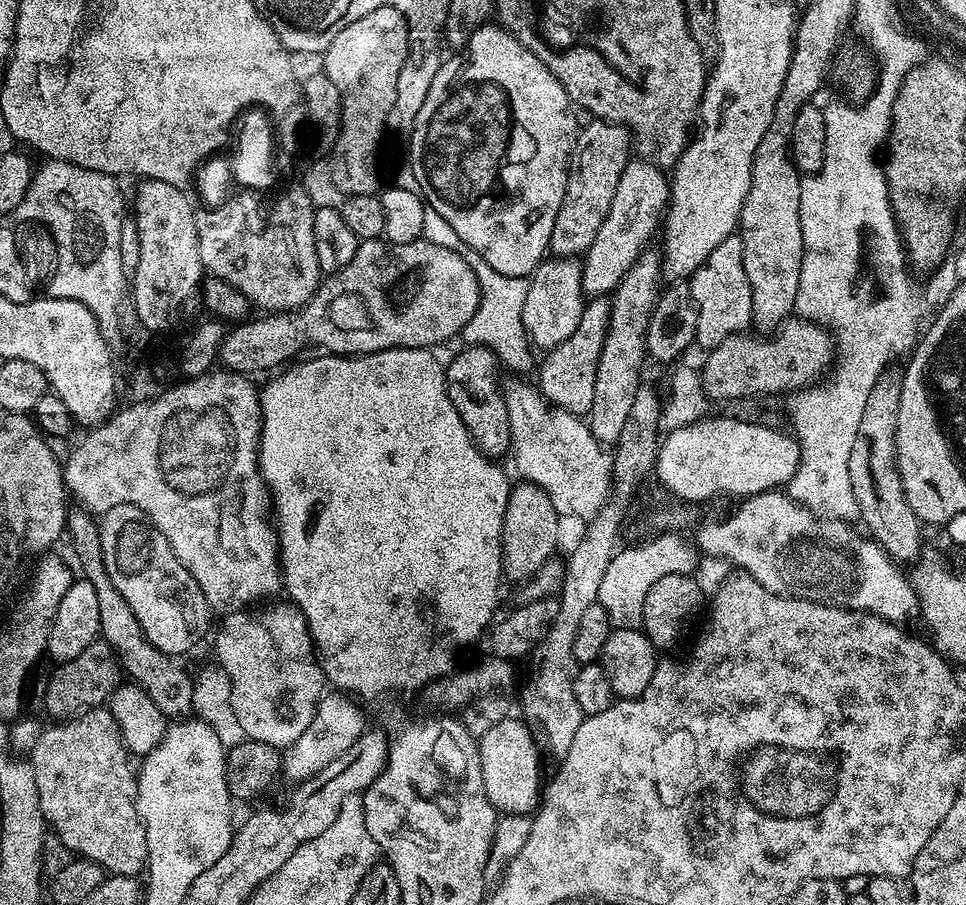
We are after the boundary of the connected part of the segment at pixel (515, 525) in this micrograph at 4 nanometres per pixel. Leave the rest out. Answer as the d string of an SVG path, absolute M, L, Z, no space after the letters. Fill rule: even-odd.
M540 487L530 490L513 489L508 496L500 530L501 563L505 577L526 582L540 571L541 566L553 557L560 532L560 515L549 496Z

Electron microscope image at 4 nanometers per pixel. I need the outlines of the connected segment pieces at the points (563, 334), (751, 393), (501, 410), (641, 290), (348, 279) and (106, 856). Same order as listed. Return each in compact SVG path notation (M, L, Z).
M553 257L541 261L529 279L526 302L523 304L523 328L529 343L542 352L549 352L574 332L584 309L583 265L575 257Z
M789 318L780 325L779 329L771 333L770 338L765 338L760 334L737 334L726 338L726 342L719 344L717 348L711 349L707 353L708 361L700 372L700 381L704 387L704 393L708 395L709 401L743 400L748 397L756 398L759 392L784 392L786 390L803 389L809 381L815 380L815 375L822 375L832 354L832 346L825 329L817 323L801 318Z
M468 346L461 356L454 357L446 364L450 402L454 402L454 410L458 410L466 430L472 435L472 443L489 458L500 458L512 446L504 393L501 385L496 385L496 380L492 377L496 364L498 365L497 357L483 346Z
M644 250L630 270L616 285L611 295L610 322L602 358L598 360L598 374L594 378L594 402L586 423L593 438L605 446L615 445L634 403L635 394L642 385L640 367L646 361L646 330L652 317L652 307L660 292L662 281L662 256L659 251Z
M381 238L379 240L362 240L357 243L354 258L350 258L350 262L346 262L346 266L342 266L342 270L325 275L320 281L320 285L316 288L316 293L305 302L304 307L293 311L291 314L268 314L263 318L265 320L256 320L253 324L249 322L241 323L233 333L232 331L225 335L218 349L219 363L224 364L223 367L230 372L238 372L241 374L253 374L252 372L260 372L263 368L272 368L275 364L283 365L290 356L295 352L303 350L307 344L317 344L317 349L323 350L328 354L335 354L345 358L355 358L361 354L370 352L385 352L388 348L427 348L431 349L432 344L440 344L443 340L448 340L451 336L459 337L464 331L464 327L470 322L470 318L478 310L480 305L480 283L476 280L474 270L470 270L470 266L465 262L463 255L454 249L447 249L446 246L434 245L433 242L423 238L410 242L409 244L389 244L387 240Z
M101 706L93 708L81 716L73 716L63 722L53 723L53 728L48 728L36 740L36 745L32 748L30 763L34 770L34 782L38 782L38 802L44 815L47 827L56 831L56 836L72 851L72 854L79 854L83 859L93 860L100 865L105 873L111 875L128 875L139 877L145 871L148 859L148 847L146 846L146 830L142 818L138 814L136 805L136 776L134 768L128 765L130 753L124 746L124 739L116 725L116 719L112 717L111 711L107 707Z

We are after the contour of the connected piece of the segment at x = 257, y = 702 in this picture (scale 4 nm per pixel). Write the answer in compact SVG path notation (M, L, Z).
M287 603L284 604L278 605L277 608L264 608L261 612L252 612L256 610L241 610L239 612L227 613L227 615L221 619L224 621L221 622L220 629L216 632L217 661L215 660L215 663L224 670L232 683L232 702L238 725L240 725L244 731L244 735L247 739L266 742L277 750L283 750L287 748L289 744L294 744L298 738L302 738L306 726L310 726L310 722L314 718L317 704L320 703L326 692L326 673L322 667L321 661L318 659L318 652L312 643L312 636L308 632L308 623L304 621L304 615L298 608L289 606Z

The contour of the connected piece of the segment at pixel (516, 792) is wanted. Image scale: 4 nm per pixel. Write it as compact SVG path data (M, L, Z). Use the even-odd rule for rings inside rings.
M509 718L498 722L498 726L486 730L486 734L479 737L478 747L484 792L488 795L488 801L492 803L492 807L501 813L522 816L531 813L541 803L541 749L538 747L537 737L534 732L532 737L531 731L533 732L533 729L523 719Z

